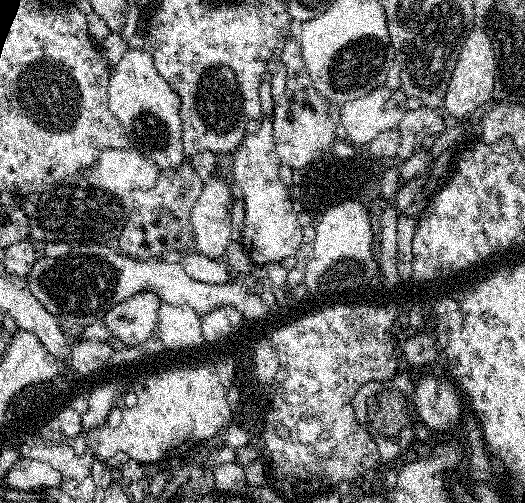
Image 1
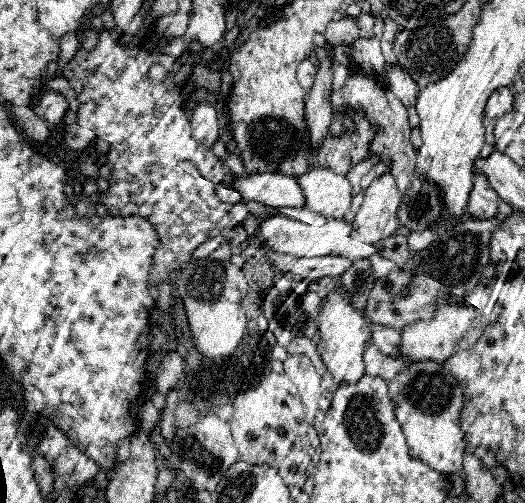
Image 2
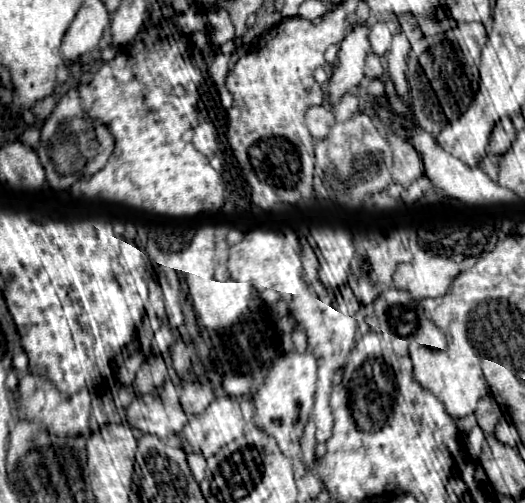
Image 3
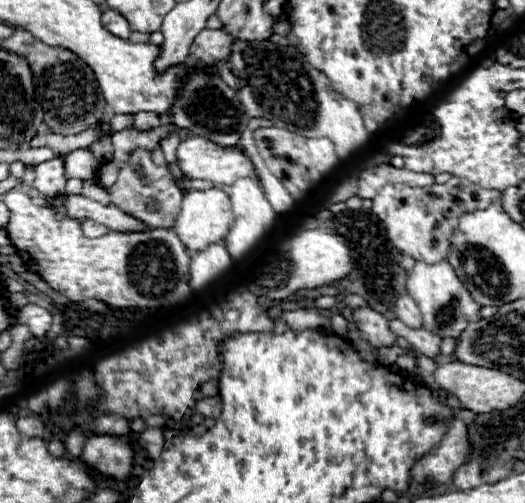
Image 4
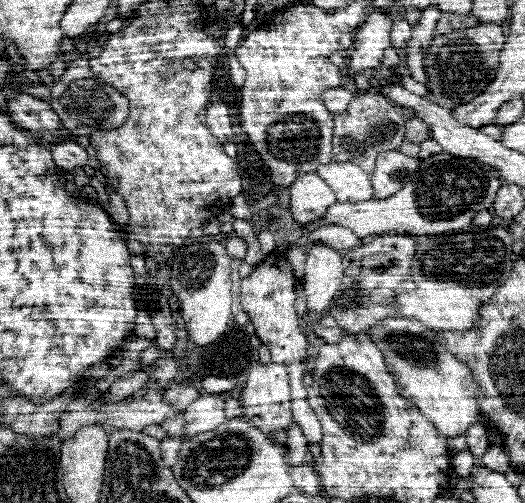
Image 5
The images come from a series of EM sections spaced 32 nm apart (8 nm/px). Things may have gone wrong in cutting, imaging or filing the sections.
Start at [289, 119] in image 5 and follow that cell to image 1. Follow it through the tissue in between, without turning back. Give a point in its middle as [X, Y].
[184, 396]

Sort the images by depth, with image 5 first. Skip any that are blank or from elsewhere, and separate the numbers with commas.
5, 3, 1, 4, 2

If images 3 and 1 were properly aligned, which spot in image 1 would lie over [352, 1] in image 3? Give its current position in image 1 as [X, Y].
[86, 464]

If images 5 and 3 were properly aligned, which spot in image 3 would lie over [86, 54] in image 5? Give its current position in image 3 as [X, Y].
[79, 83]

